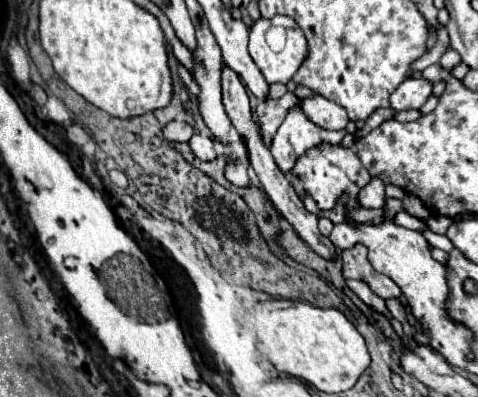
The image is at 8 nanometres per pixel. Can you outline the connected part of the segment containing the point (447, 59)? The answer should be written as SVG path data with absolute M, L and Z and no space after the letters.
M447 49L445 51L445 55L441 57L441 61L439 61L439 65L445 69L445 71L451 71L455 65L459 65L461 63L461 57L459 57L459 53L455 53L455 49Z

